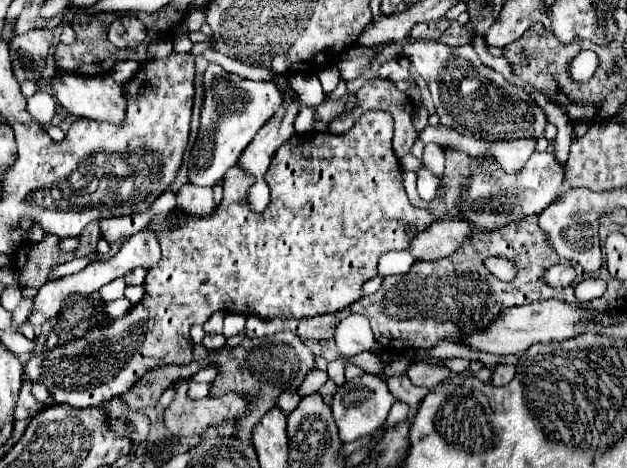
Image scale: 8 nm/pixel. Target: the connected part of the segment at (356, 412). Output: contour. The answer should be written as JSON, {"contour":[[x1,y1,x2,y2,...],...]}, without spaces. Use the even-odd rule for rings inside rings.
{"contour":[[372,374,358,376,358,378,346,382,344,386,340,386,332,400,332,412,334,412,336,426,340,430,342,442,354,442,360,436,376,432,386,422,386,416,388,416,392,404,394,404,394,398,388,392,386,382,380,380,378,376,372,376]]}

